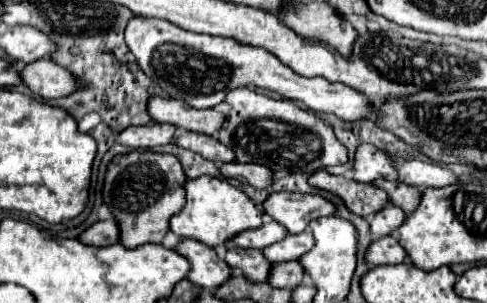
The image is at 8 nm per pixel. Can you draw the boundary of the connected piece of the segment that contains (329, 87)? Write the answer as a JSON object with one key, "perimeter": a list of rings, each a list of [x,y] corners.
{"perimeter":[[[131,17],[125,27],[125,43],[151,81],[165,89],[173,99],[195,109],[207,109],[221,103],[229,89],[259,87],[275,91],[285,99],[299,99],[313,111],[335,113],[345,121],[363,119],[373,113],[373,103],[363,93],[343,83],[331,83],[325,77],[303,77],[289,65],[275,59],[273,53],[267,53],[267,49],[245,45],[231,37],[199,35],[183,31],[169,21],[145,21],[143,17]]]}

